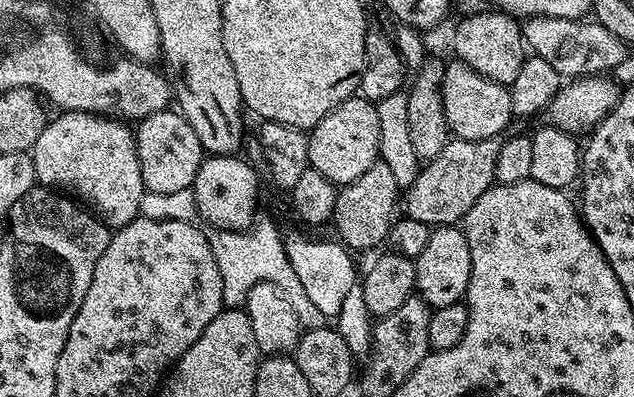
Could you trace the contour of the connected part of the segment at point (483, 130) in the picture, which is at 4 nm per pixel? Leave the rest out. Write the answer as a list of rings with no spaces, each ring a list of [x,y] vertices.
[[[451,59],[451,62],[448,60],[444,64],[441,95],[448,130],[455,137],[461,139],[499,137],[502,129],[513,121],[510,88],[473,71],[464,61]]]

